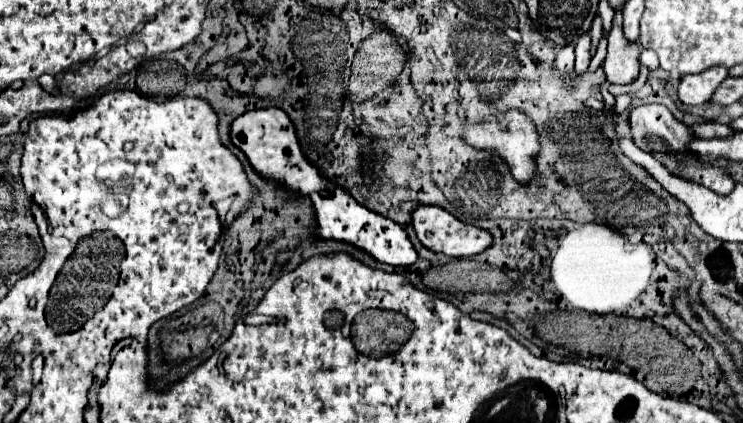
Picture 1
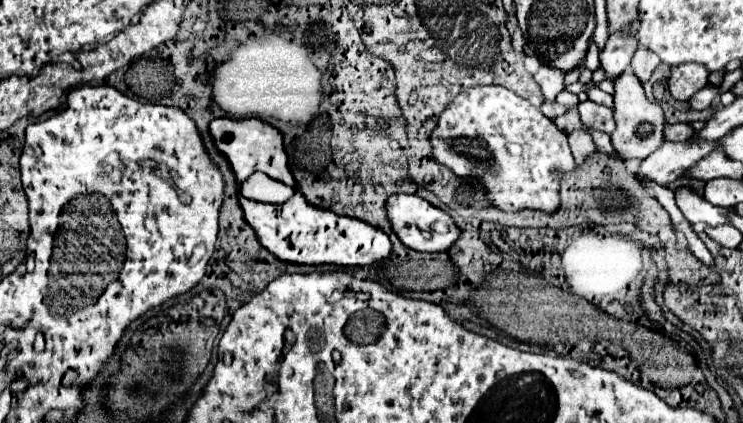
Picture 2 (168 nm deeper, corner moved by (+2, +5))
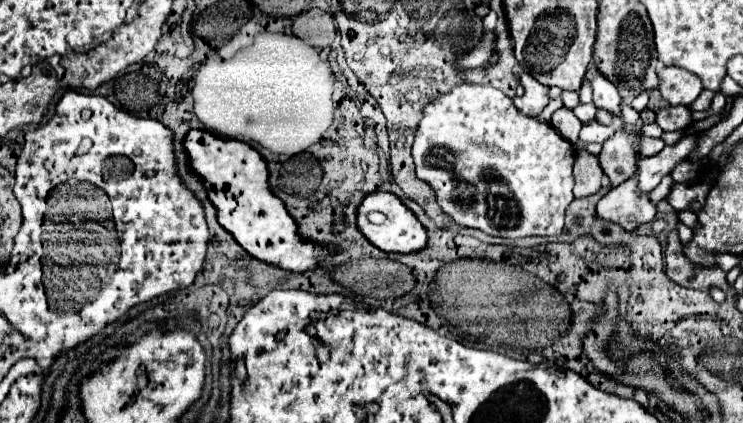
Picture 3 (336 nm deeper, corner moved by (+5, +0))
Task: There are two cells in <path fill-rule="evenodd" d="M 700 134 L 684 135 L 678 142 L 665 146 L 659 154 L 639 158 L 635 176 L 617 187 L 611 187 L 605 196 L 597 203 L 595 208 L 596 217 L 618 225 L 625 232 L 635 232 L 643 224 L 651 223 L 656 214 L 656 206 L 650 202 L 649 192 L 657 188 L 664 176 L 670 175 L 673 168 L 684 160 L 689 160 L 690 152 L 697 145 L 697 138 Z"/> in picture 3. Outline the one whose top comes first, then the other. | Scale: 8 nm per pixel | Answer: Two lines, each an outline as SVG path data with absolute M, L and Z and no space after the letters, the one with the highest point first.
M684 135L675 144L665 146L659 154L639 158L635 172L638 193L649 194L657 188L664 176L671 174L677 164L689 160L690 152L696 147L699 135Z
M631 176L629 180L624 181L623 184L617 187L611 187L597 204L595 208L596 217L599 220L618 225L625 232L635 232L643 224L651 223L657 215L657 208L650 202L649 194L641 195L641 193L638 193L637 178L635 176Z

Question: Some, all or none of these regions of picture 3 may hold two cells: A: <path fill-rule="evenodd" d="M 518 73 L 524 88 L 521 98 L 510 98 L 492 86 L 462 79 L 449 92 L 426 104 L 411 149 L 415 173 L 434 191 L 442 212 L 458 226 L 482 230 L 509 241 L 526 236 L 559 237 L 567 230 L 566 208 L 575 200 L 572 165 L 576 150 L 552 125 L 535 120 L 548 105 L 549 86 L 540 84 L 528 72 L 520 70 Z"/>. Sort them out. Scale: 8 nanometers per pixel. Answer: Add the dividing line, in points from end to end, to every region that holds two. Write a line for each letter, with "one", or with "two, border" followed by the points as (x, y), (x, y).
A: two, border (513, 98), (514, 105), (522, 113), (534, 117)

